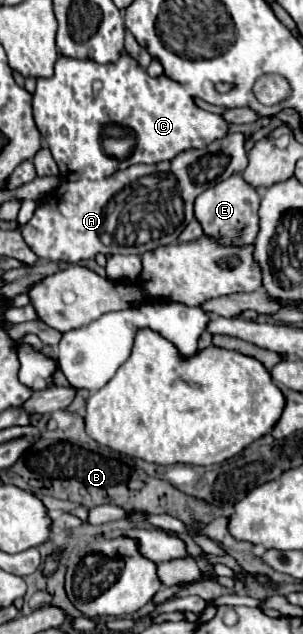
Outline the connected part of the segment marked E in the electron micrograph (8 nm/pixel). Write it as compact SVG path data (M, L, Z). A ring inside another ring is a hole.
M233 174L231 178L207 188L203 194L195 200L195 218L199 220L203 234L213 238L221 246L249 246L257 238L259 230L259 196L253 186L249 186L243 176Z

